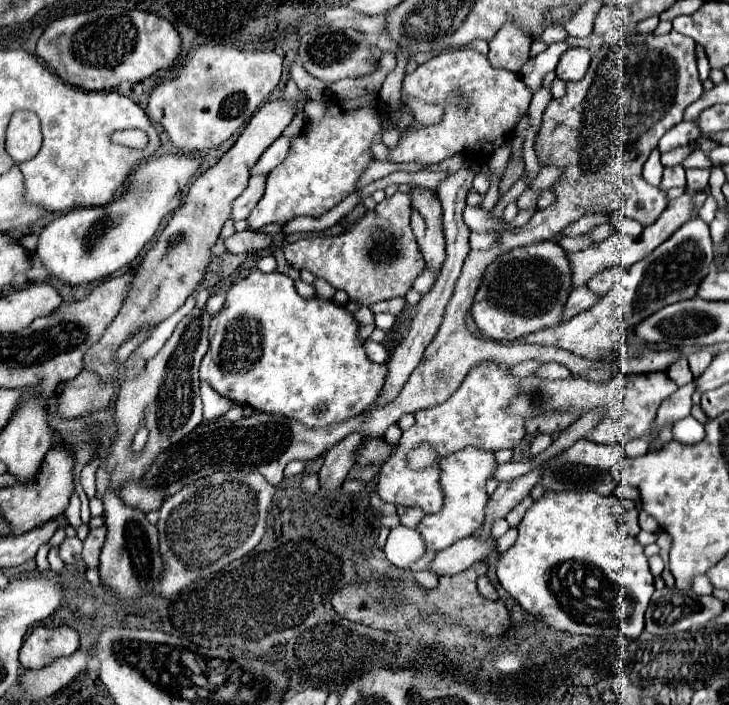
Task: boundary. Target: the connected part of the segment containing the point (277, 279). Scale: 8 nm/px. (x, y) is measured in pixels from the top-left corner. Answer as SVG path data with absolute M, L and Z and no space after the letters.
M256 269L228 287L224 307L212 317L210 347L202 359L200 379L208 381L222 397L234 403L250 405L266 413L282 413L308 427L342 423L376 403L376 395L380 395L388 373L386 365L368 361L358 327L346 307L320 297L304 299L296 293L290 277L278 271L262 273Z

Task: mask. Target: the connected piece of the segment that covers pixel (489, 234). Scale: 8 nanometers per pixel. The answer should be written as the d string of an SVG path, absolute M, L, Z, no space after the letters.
M486 231L486 233L472 233L470 235L470 249L488 249L492 247L492 243L496 243L496 239L500 239L502 231Z

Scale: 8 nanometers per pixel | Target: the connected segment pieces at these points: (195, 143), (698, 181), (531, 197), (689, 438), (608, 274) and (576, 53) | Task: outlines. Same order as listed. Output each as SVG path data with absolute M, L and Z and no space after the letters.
M202 45L200 49L192 51L192 55L188 55L186 65L180 69L176 79L164 81L158 87L154 87L146 113L154 123L160 123L166 129L172 143L180 151L202 153L224 143L246 121L252 119L252 115L266 101L268 93L278 85L280 73L282 73L282 57L278 57L276 53L274 53L274 63L272 63L270 57L268 61L264 61L264 53L260 51L238 51L238 49L222 47L222 45L214 45L214 47Z
M686 169L686 177L688 177L688 187L690 191L694 189L704 189L708 183L708 169Z
M526 189L516 203L518 206L522 206L522 210L534 211L536 209L536 201L538 201L538 191L536 189Z
M684 417L672 425L672 435L680 443L696 443L704 437L704 425L694 417Z
M612 267L612 269L604 269L604 271L600 271L600 273L596 273L590 281L588 281L588 287L590 287L590 291L592 293L596 293L596 295L606 295L612 287L614 287L614 283L618 281L618 277L624 273L624 269L622 267Z
M584 47L568 49L556 67L556 77L562 81L580 81L586 75L586 69L590 65L590 53Z

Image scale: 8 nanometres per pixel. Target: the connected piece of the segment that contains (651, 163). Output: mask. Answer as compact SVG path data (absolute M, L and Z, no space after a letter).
M654 149L648 157L648 161L644 163L644 179L650 183L650 185L660 185L662 181L662 163L660 163L660 153L658 149Z

